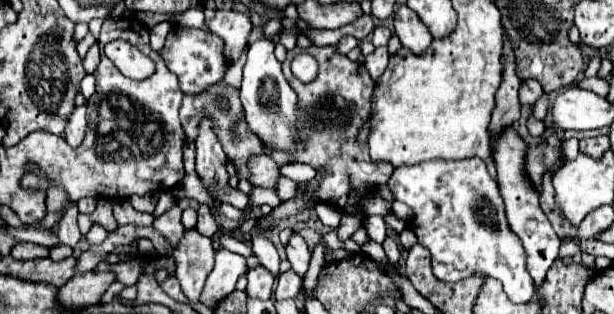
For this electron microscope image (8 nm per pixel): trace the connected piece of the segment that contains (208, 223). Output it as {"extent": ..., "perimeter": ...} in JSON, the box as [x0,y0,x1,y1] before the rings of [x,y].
{"extent":[196,204,218,236],"perimeter":[[[202,204],[202,206],[198,208],[198,224],[196,224],[196,230],[198,230],[200,234],[204,234],[204,236],[214,236],[214,234],[218,232],[218,224],[216,224],[216,220],[212,218],[210,208],[208,208],[206,204]]]}

